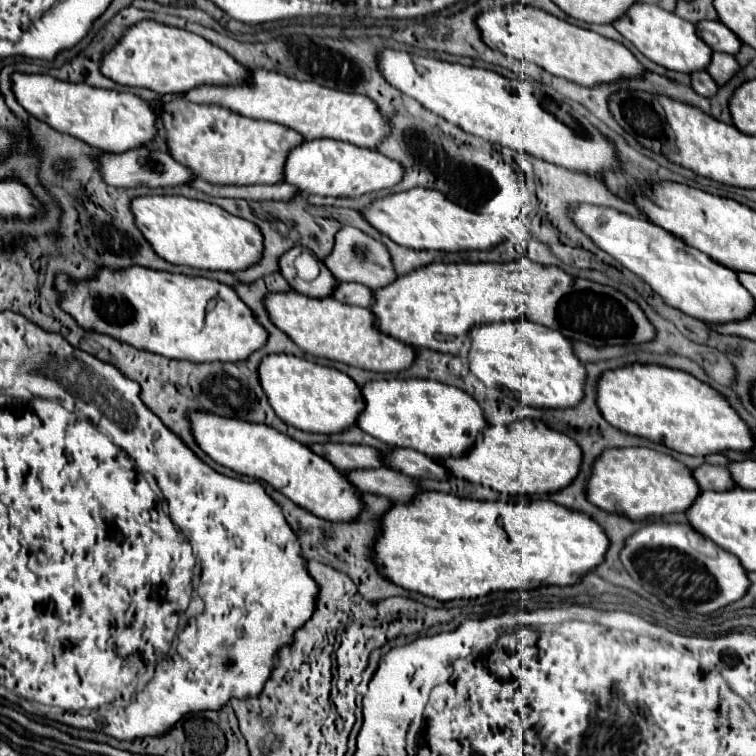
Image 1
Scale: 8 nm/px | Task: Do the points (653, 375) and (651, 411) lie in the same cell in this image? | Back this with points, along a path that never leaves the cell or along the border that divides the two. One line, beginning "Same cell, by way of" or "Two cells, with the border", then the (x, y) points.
Same cell, by way of (642, 401)

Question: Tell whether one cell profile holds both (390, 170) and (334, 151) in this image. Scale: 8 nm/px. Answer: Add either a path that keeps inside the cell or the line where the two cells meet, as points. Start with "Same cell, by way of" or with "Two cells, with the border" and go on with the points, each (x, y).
Same cell, by way of (382, 170), (344, 161)

